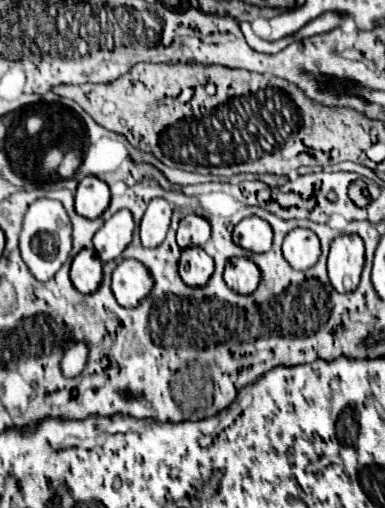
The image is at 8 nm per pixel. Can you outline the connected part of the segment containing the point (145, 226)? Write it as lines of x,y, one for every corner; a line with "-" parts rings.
155,198
149,202
145,216
141,220
141,242
145,248
155,248
165,240
165,234
169,230
173,208
167,200

